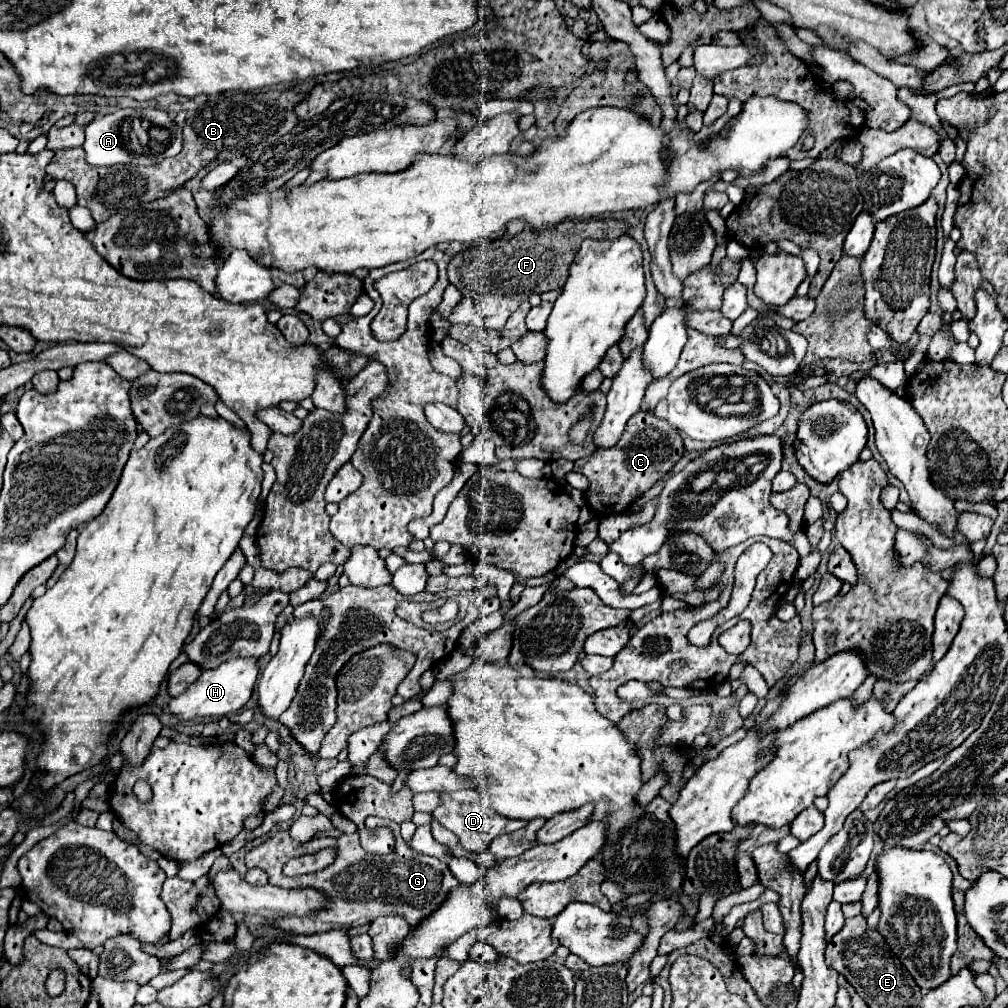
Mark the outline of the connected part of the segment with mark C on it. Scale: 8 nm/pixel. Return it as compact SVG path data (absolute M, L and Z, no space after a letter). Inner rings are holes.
M652 410L636 412L616 446L608 450L596 450L588 458L580 458L574 462L574 472L584 474L590 480L590 488L586 490L588 506L598 514L622 514L628 506L632 506L638 496L652 488L656 480L660 480L682 456L684 444L668 420L658 418Z

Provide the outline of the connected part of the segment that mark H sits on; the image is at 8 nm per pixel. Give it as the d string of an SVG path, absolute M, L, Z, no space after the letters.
M230 658L230 660L222 662L218 668L204 670L202 676L182 696L172 698L170 712L174 716L178 716L180 720L228 716L228 714L240 710L250 700L258 674L260 674L258 658Z

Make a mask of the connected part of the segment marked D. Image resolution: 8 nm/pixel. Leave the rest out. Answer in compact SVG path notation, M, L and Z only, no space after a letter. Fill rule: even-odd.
M460 790L460 792L444 792L442 796L442 804L432 812L432 818L438 820L444 828L448 828L450 832L454 832L458 836L458 844L468 850L468 852L484 852L490 848L490 842L506 832L514 832L522 826L526 826L526 822L522 820L510 820L504 818L500 814L496 814L482 798L476 790Z

